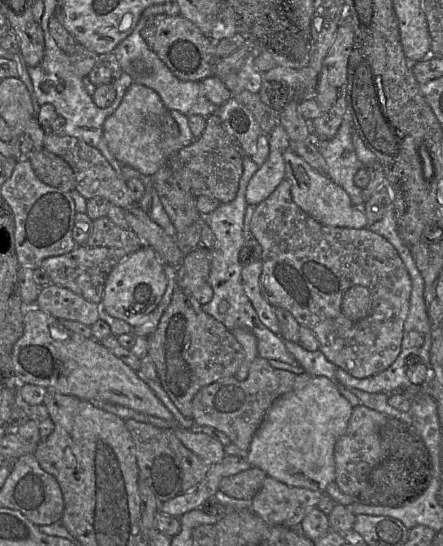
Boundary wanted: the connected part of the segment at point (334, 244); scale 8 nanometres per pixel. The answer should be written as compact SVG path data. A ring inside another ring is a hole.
M287 178L256 206L250 230L262 248L260 291L263 297L273 307L289 311L300 326L309 328L319 342L319 350L331 363L353 377L366 378L383 372L396 360L409 313L412 283L399 253L386 238L367 227L331 227L319 223L293 201ZM357 285L369 289L372 302L368 315L353 321L343 314L341 306L344 293Z

